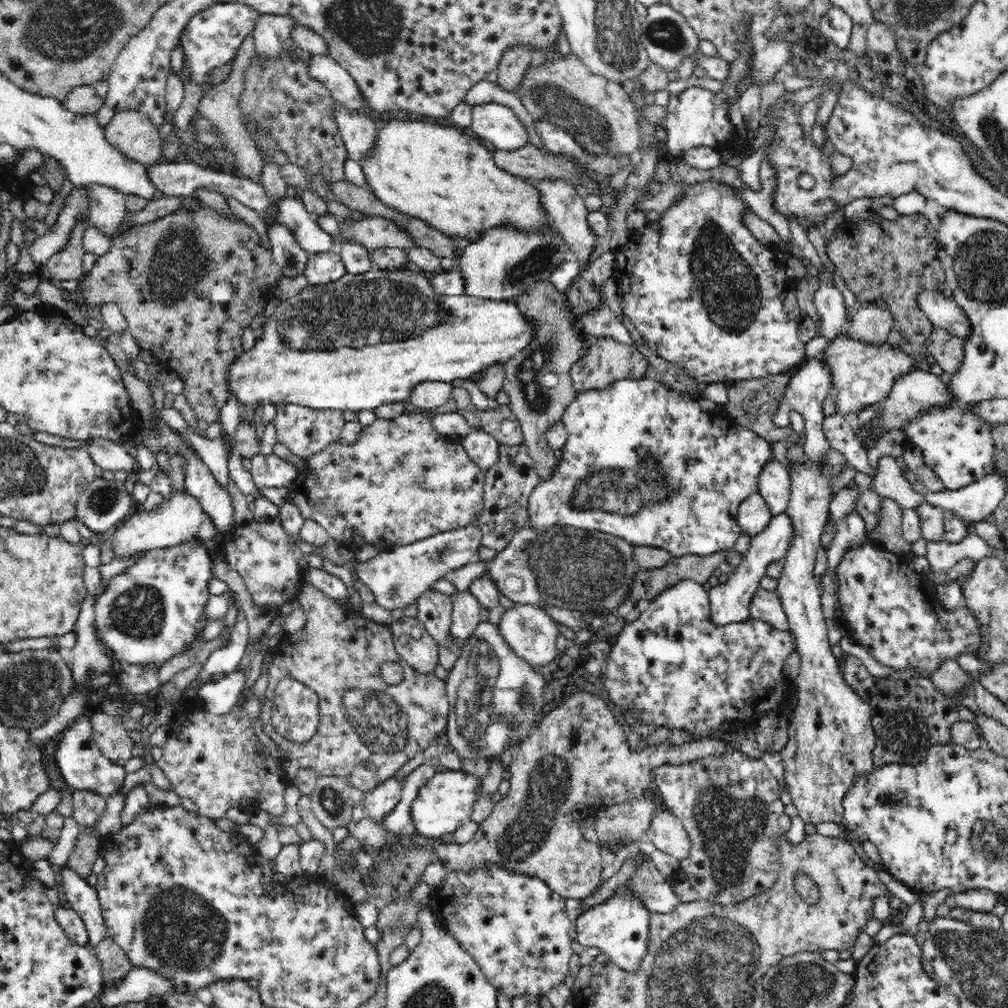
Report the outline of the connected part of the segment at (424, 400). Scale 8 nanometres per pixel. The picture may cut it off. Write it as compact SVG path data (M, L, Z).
M422 383L414 389L407 405L415 411L431 415L439 406L442 406L449 401L453 385L452 383Z

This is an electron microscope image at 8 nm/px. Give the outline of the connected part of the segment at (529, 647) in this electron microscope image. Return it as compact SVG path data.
M514 604L510 610L500 610L496 616L498 629L504 637L508 648L528 664L538 667L546 666L557 656L556 638L560 634L558 623L554 621L541 607L530 604Z

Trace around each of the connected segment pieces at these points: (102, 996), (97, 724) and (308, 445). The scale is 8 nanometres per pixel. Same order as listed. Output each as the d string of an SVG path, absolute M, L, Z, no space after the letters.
M133 966L116 984L108 986L103 982L98 996L102 1007L113 1007L127 1002L142 1002L151 996L175 991L168 979L161 978L156 971Z
M94 711L91 725L93 739L107 759L125 765L135 756L135 745L118 717Z
M276 404L276 417L273 420L276 428L277 442L287 446L292 454L308 460L312 455L319 454L329 444L336 443L340 438L340 430L346 420L342 411L330 409L312 409L296 404Z

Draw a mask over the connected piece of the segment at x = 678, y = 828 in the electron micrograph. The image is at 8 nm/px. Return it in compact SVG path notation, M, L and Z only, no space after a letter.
M660 807L655 812L644 839L680 862L690 856L692 846L688 832L684 829L680 818L667 809Z

